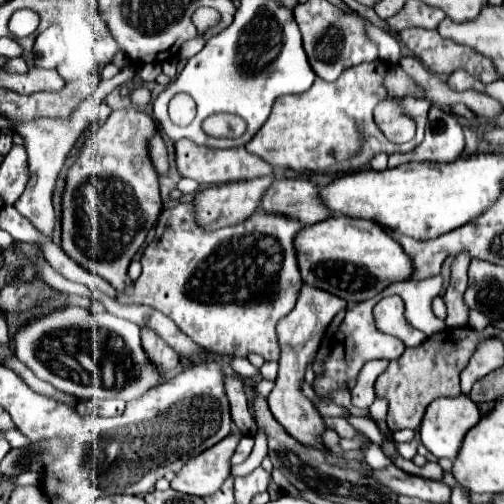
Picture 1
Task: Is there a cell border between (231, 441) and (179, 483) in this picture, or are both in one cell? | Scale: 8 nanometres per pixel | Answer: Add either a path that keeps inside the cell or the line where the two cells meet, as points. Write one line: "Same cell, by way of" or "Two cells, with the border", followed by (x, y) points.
Same cell, by way of (217, 476), (183, 486)

